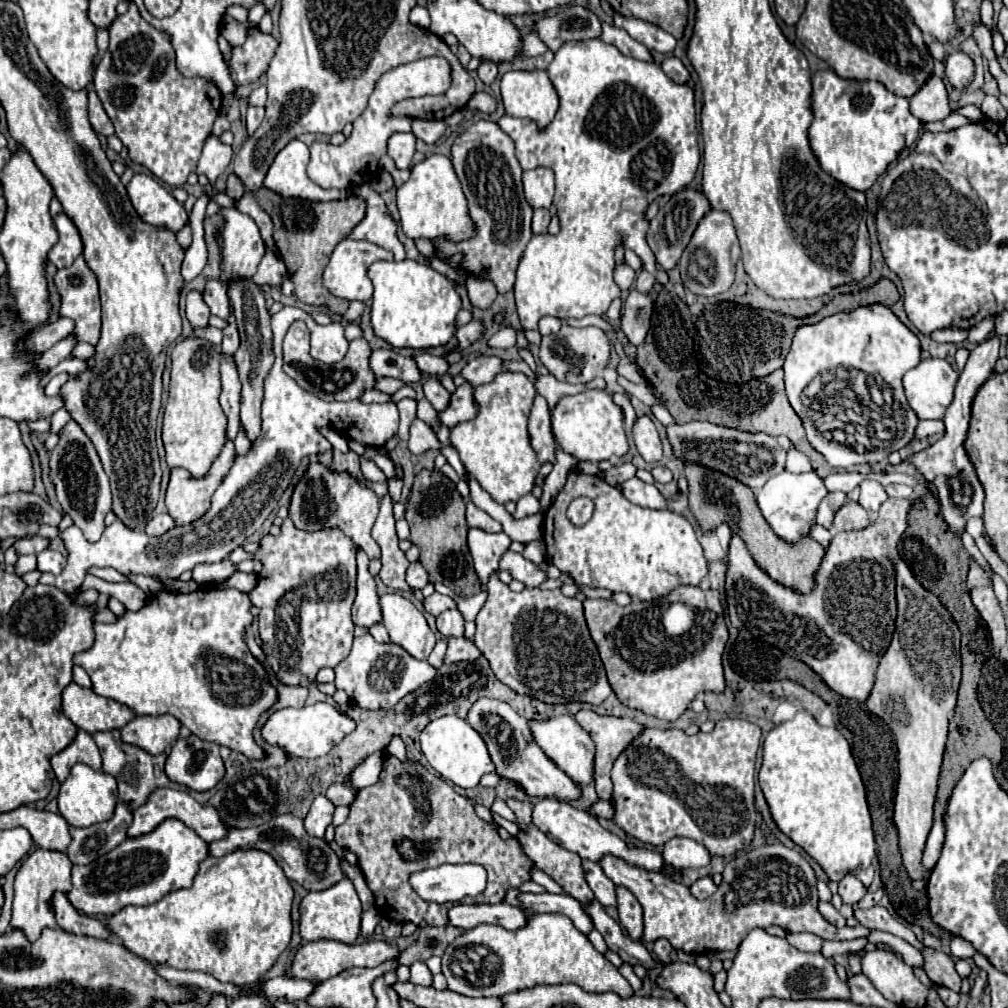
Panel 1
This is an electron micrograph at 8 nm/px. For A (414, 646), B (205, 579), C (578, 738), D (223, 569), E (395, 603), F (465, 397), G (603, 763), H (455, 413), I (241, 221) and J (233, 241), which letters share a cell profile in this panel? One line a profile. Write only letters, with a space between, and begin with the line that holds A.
A E
B D
C
F H
G
I J

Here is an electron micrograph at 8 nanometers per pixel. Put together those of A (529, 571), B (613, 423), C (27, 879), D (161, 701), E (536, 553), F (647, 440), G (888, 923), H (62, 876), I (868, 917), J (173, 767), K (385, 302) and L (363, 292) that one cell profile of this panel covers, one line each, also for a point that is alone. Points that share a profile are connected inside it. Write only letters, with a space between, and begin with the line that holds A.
A
B
C H
D
E
F
G I
J
K
L

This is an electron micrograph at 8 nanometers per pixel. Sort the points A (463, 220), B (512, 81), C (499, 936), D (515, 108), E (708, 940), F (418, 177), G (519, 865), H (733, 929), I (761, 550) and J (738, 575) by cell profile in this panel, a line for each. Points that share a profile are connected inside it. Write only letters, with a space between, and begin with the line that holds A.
A F
B D
C
E H
G
I
J

